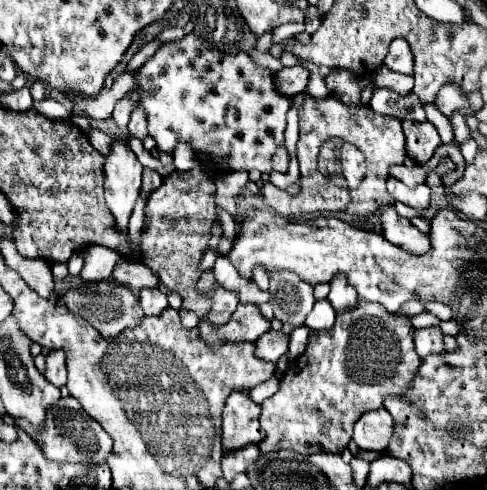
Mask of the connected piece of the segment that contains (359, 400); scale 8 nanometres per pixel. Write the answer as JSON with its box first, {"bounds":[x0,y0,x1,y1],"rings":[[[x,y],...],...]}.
{"bounds":[260,299,420,455],"rings":[[[358,299],[358,305],[348,311],[336,313],[336,323],[332,329],[314,331],[308,339],[304,351],[304,367],[302,355],[294,361],[290,371],[284,373],[280,381],[280,389],[274,397],[262,403],[260,423],[266,431],[266,437],[260,441],[260,451],[278,451],[278,449],[292,449],[302,455],[308,453],[340,453],[348,447],[352,439],[352,427],[358,417],[374,407],[382,407],[388,395],[404,395],[408,385],[412,385],[418,369],[420,359],[414,351],[414,327],[408,315],[396,315],[382,309],[382,305]]]}

